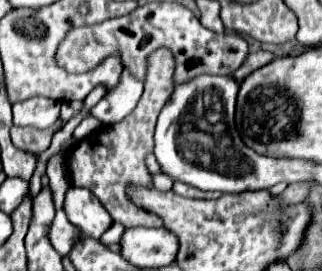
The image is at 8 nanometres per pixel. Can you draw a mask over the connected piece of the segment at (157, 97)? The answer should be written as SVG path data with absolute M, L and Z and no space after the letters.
M160 47L148 55L146 65L146 83L144 83L144 95L138 101L138 107L132 115L124 117L122 121L114 125L106 125L98 129L92 137L86 137L78 141L74 147L70 147L64 155L68 165L68 179L74 187L86 187L90 189L102 203L108 207L108 213L114 221L122 223L124 227L160 227L162 219L142 207L138 207L126 193L126 187L140 185L140 187L152 187L152 173L146 165L146 155L154 151L154 127L160 109L172 95L174 87L174 55Z

